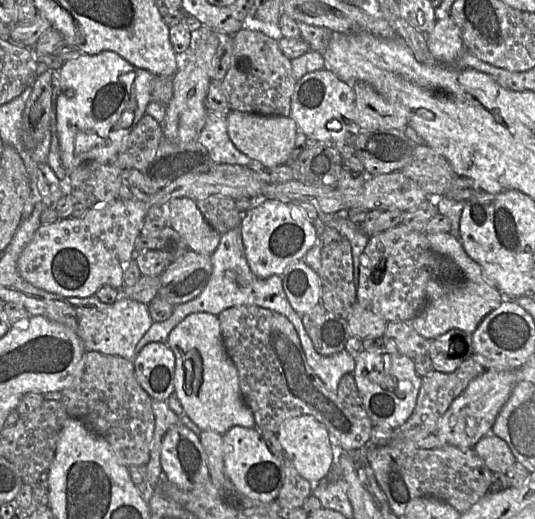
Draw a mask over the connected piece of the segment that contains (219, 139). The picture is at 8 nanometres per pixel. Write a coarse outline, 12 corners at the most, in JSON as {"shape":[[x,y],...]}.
{"shape":[[209,112],[196,141],[214,164],[265,168],[231,142],[227,116]]}

